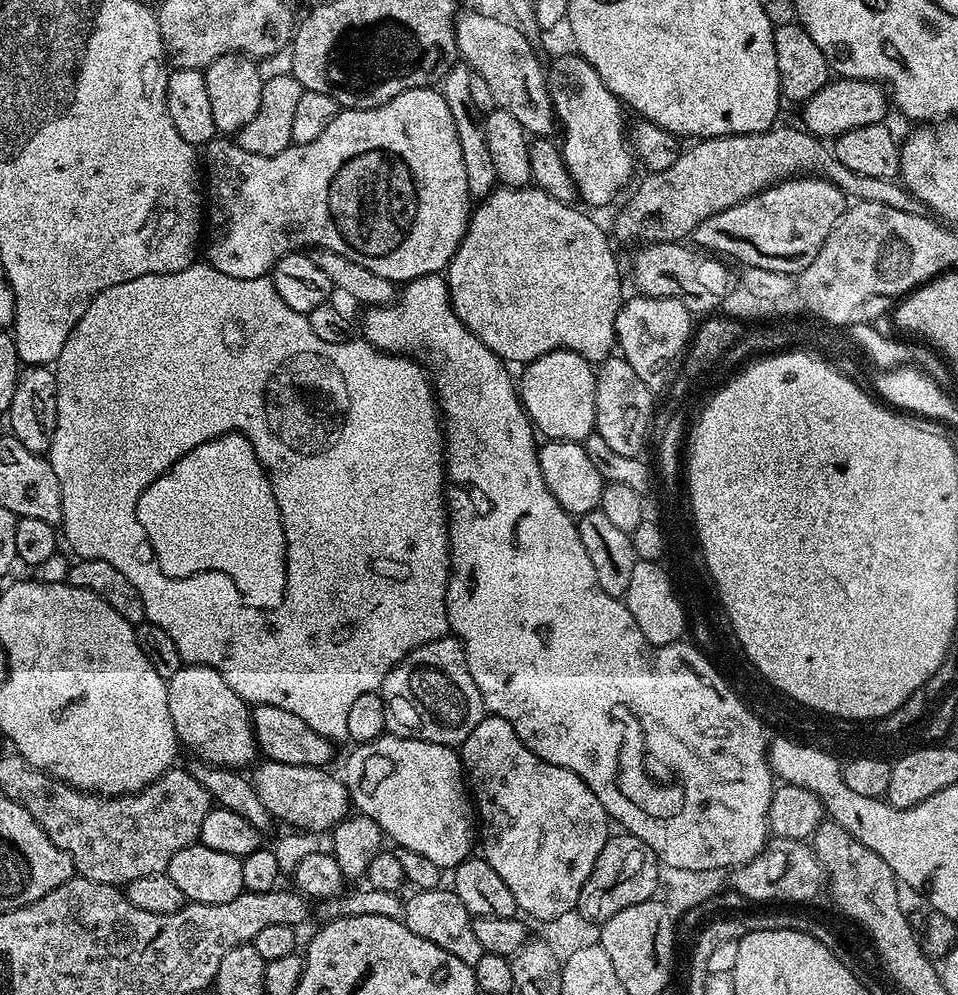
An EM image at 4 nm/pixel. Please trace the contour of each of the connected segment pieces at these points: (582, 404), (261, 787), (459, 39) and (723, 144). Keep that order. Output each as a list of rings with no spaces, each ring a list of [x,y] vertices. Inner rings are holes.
[[[554,350],[523,365],[521,372],[524,373],[518,376],[520,402],[541,437],[582,442],[596,431],[596,368],[582,354]]]
[[[265,759],[263,763],[257,763],[251,769],[250,779],[273,821],[280,823],[281,820],[292,827],[289,829],[303,830],[308,834],[328,834],[349,815],[348,788],[339,775],[331,776],[327,767],[290,766],[270,759]]]
[[[471,8],[457,15],[455,34],[457,53],[464,56],[463,61],[475,75],[489,83],[497,107],[512,114],[530,136],[551,137],[558,121],[549,94],[547,69],[542,66],[537,49],[517,29]]]
[[[800,126],[780,127],[741,136],[709,136],[697,139],[693,148],[685,147],[674,166],[645,175],[636,193],[616,216],[615,239],[658,243],[687,241],[706,218],[722,214],[722,210],[730,210],[730,206],[738,206],[738,202],[794,176],[821,176],[853,201],[882,202],[882,206],[894,206],[894,210],[925,215],[924,203],[915,200],[895,179],[866,178],[866,174],[852,172],[838,162],[835,151],[829,145],[827,148],[821,137]]]

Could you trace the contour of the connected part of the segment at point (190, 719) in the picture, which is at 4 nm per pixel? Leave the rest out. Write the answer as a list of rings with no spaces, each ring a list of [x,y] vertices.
[[[184,664],[178,674],[168,680],[168,701],[177,741],[183,747],[185,744],[193,748],[195,755],[204,763],[218,768],[244,770],[257,759],[250,705],[226,686],[226,678],[222,678],[218,670],[201,664]]]

